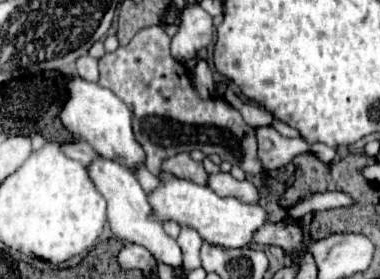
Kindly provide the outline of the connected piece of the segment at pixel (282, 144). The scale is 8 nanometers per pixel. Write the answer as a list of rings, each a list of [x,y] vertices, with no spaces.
[[[273,126],[255,128],[257,144],[259,144],[259,160],[263,164],[263,186],[269,188],[267,174],[273,170],[281,170],[287,166],[297,154],[305,154],[311,150],[309,142],[303,138],[285,138]]]

